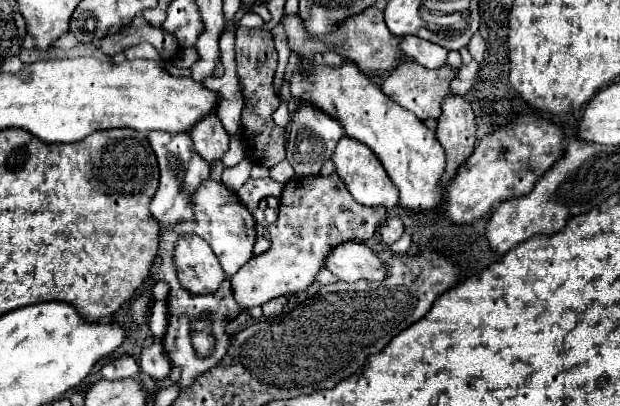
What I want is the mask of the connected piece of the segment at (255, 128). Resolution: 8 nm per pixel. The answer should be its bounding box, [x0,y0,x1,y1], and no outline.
[236,27,286,169]

